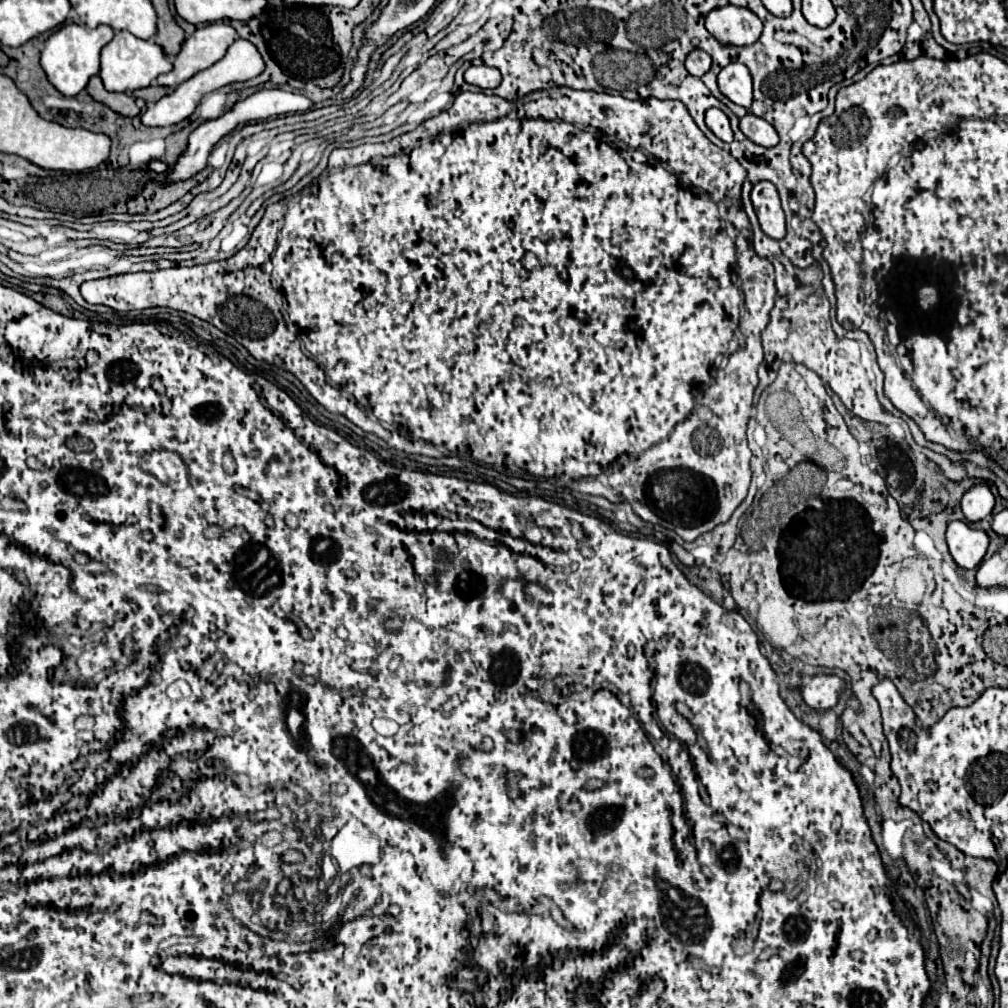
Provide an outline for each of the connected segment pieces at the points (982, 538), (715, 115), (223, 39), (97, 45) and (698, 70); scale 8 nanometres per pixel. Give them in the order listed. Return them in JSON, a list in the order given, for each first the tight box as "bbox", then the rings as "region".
[{"bbox":[947,521,989,569],"region":[[[951,521],[947,527],[947,547],[953,561],[963,569],[975,569],[987,551],[989,537],[981,529],[973,529],[963,521]]]},{"bbox":[705,109,733,141],"region":[[[709,109],[705,113],[705,123],[715,133],[715,137],[719,137],[721,141],[733,141],[733,131],[729,127],[729,119],[721,109]]]},{"bbox":[157,23,237,87],"region":[[[211,23],[199,27],[191,37],[183,41],[179,55],[173,61],[173,69],[157,77],[159,85],[177,87],[183,81],[191,79],[195,73],[209,69],[217,63],[229,45],[237,39],[237,31],[225,23]]]},{"bbox":[41,23,115,95],"region":[[[75,23],[63,25],[53,31],[43,45],[41,51],[41,67],[49,77],[49,83],[63,95],[77,95],[89,81],[89,77],[99,73],[99,53],[113,39],[115,31],[109,25],[99,25],[95,29],[87,29]]]},{"bbox":[685,49,711,77],"region":[[[693,49],[693,51],[687,55],[685,67],[687,67],[687,71],[689,71],[693,77],[703,77],[703,75],[711,69],[711,57],[709,57],[705,51],[701,51],[701,49]]]}]

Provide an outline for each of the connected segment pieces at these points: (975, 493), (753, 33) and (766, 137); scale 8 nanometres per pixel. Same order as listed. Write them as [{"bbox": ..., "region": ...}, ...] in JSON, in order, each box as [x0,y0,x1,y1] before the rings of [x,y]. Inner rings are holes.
[{"bbox":[961,483,995,523],"region":[[[979,483],[979,485],[971,487],[971,489],[963,495],[963,499],[961,499],[963,515],[965,515],[965,519],[971,521],[971,523],[983,521],[987,515],[991,515],[993,505],[995,505],[995,497],[993,497],[989,485],[985,485],[985,483]]]},{"bbox":[705,5,763,47],"region":[[[733,5],[711,11],[707,15],[705,27],[721,45],[735,47],[753,45],[763,31],[763,23],[755,13]]]},{"bbox":[739,113,779,147],"region":[[[747,113],[747,115],[741,119],[739,127],[741,127],[743,135],[745,135],[749,141],[753,141],[753,143],[757,143],[757,145],[761,145],[761,147],[775,147],[775,145],[779,143],[777,131],[775,131],[765,119],[761,119],[761,117],[755,117],[755,115],[749,115],[749,113]]]}]

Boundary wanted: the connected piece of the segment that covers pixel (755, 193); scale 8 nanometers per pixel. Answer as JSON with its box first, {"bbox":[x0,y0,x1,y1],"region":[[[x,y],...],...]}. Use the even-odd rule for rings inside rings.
{"bbox":[751,181,785,239],"region":[[[759,181],[751,189],[751,201],[763,233],[771,239],[785,237],[785,215],[779,203],[779,193],[769,181]]]}

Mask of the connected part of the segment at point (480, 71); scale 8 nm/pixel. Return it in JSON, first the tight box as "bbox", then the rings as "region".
{"bbox":[465,65,501,89],"region":[[[485,65],[469,67],[465,71],[465,81],[481,89],[495,89],[501,81],[501,73],[495,67],[485,67]]]}

